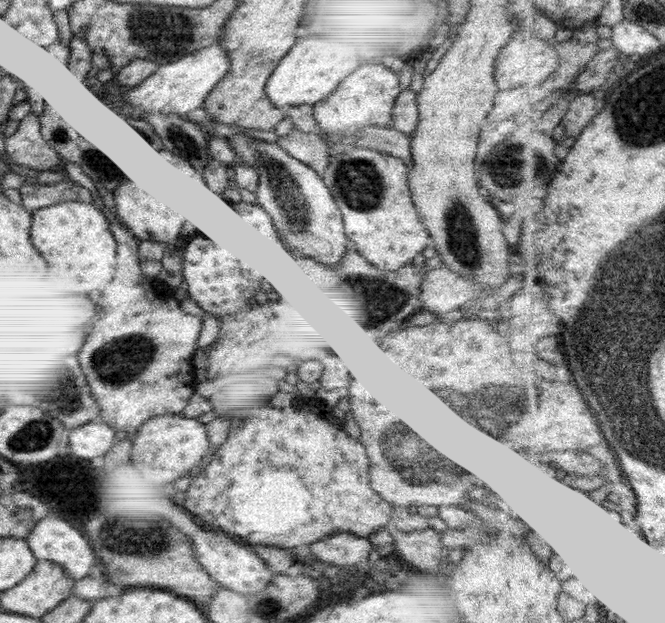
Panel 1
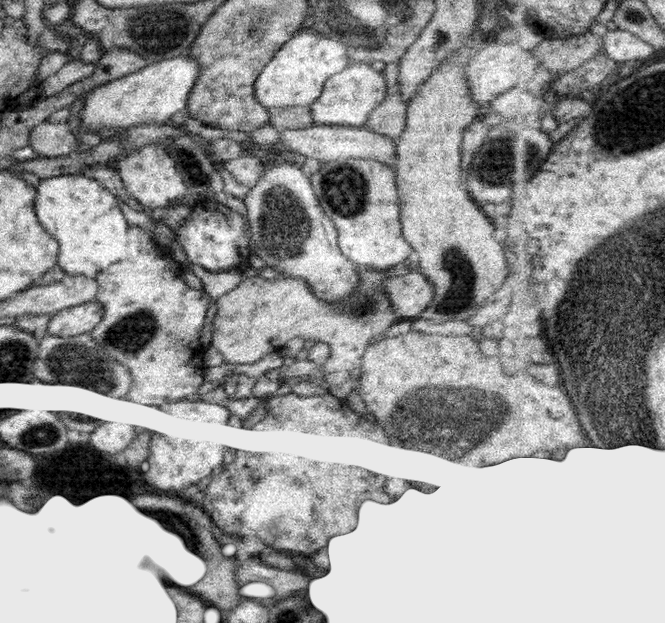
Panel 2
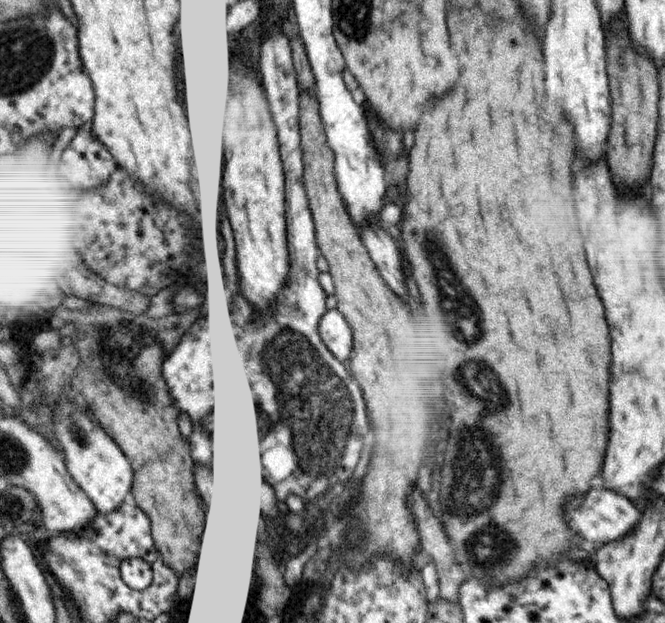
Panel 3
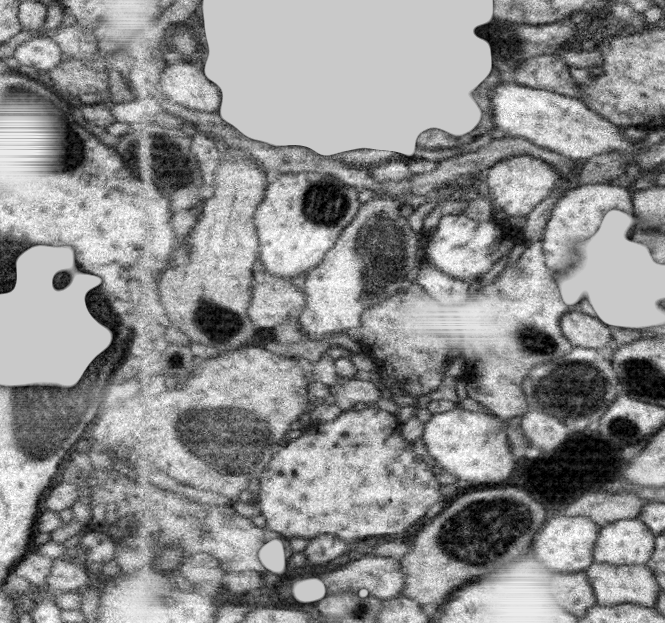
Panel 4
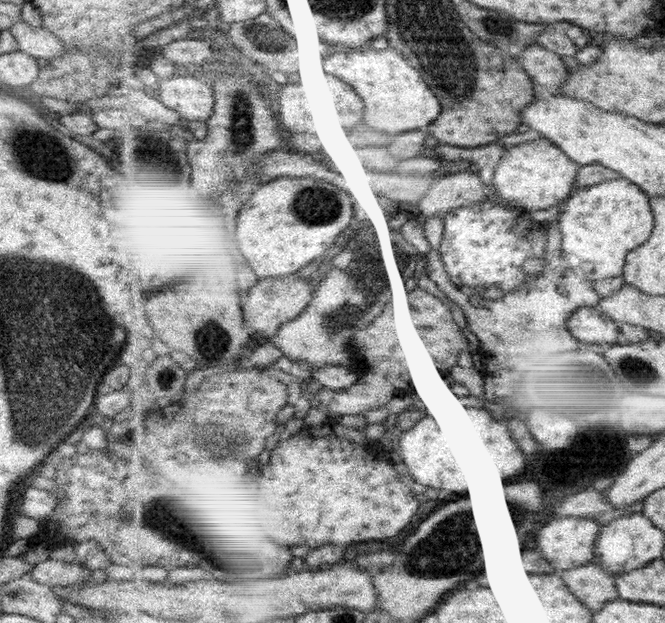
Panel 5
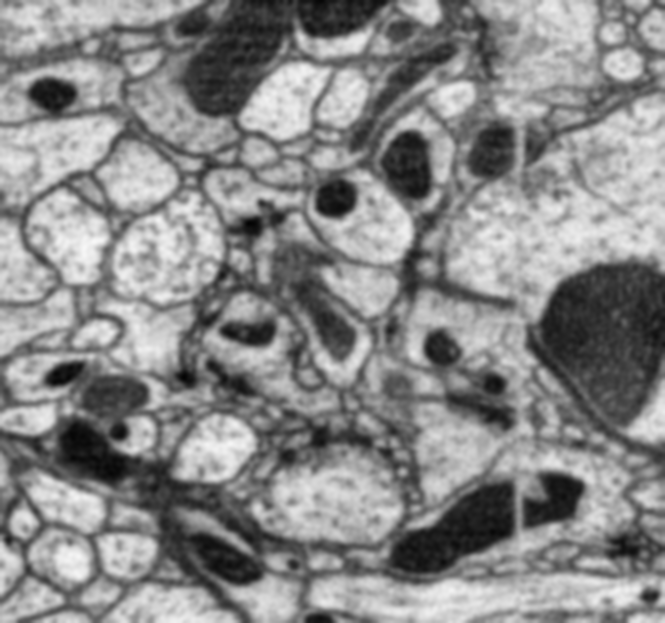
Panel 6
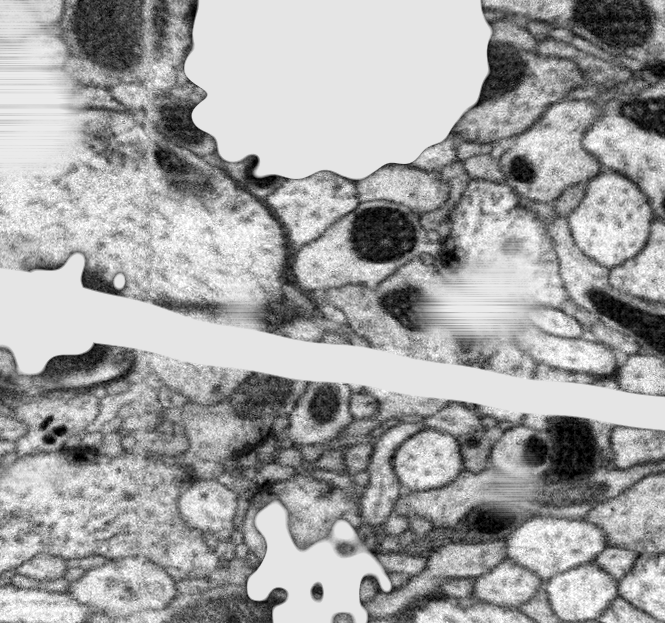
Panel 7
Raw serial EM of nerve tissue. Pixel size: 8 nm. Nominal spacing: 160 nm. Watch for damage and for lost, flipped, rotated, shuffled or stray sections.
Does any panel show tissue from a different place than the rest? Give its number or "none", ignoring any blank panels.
3

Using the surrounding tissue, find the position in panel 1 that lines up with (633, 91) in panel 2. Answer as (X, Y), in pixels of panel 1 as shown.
(640, 86)

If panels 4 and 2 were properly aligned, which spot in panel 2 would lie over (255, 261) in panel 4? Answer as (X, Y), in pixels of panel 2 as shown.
(410, 253)

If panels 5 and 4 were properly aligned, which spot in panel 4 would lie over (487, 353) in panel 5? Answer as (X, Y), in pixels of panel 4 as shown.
(476, 357)

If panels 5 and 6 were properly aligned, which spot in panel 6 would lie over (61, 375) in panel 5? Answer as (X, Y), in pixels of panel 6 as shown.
(597, 373)

